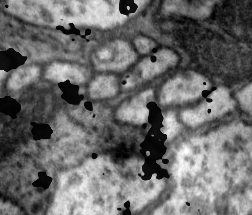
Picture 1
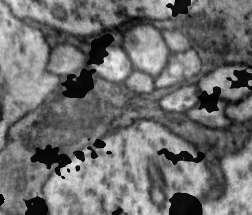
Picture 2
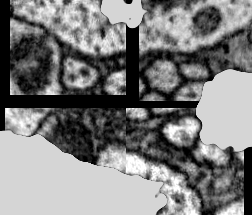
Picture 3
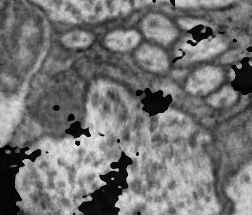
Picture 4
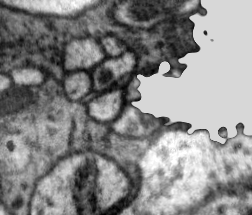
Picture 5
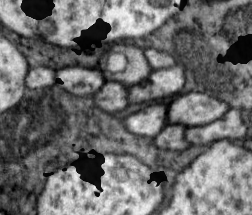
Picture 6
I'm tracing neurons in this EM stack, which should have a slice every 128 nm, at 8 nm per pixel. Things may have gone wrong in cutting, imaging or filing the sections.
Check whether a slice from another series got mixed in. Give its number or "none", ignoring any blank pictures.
none

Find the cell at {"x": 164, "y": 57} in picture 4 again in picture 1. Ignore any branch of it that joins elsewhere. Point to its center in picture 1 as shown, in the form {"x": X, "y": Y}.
{"x": 105, "y": 86}

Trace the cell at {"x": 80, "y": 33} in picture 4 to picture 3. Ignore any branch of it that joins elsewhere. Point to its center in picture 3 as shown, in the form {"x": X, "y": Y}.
{"x": 79, "y": 76}

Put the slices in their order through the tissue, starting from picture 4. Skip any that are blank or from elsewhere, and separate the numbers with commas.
4, 3, 2, 6, 1, 5

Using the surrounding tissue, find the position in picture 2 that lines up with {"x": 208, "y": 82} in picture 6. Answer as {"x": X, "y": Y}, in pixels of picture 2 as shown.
{"x": 220, "y": 61}

